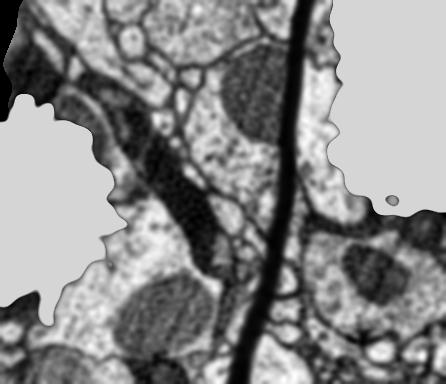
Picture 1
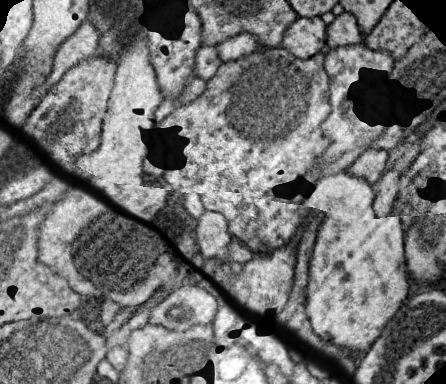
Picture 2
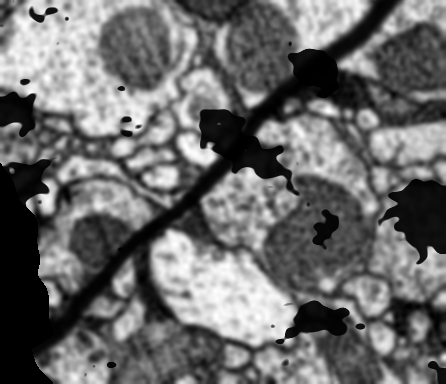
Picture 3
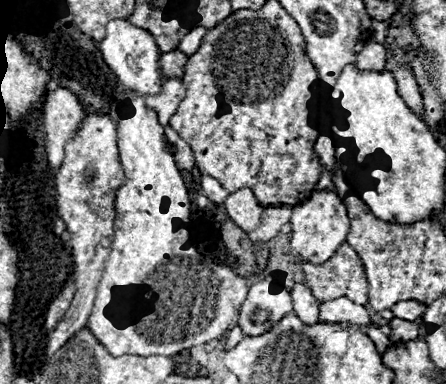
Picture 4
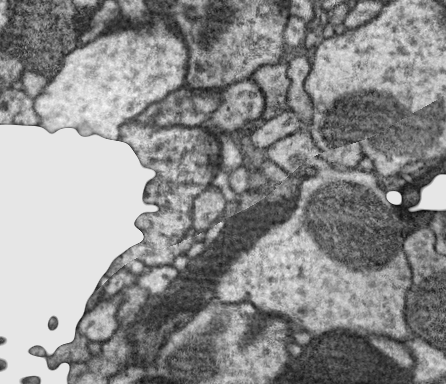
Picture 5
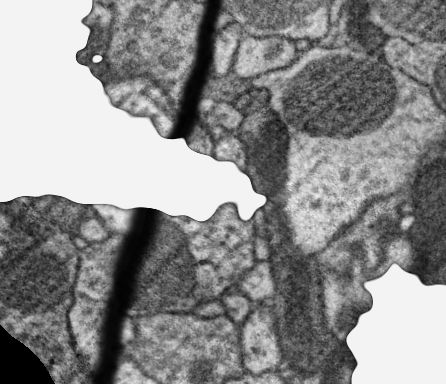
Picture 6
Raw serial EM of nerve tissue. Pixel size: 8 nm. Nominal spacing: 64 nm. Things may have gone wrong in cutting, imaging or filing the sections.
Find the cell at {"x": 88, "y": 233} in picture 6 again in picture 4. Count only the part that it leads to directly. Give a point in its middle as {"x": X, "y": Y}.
{"x": 372, "y": 58}

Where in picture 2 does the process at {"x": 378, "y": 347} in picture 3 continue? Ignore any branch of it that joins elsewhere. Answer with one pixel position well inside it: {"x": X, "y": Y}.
{"x": 343, "y": 30}

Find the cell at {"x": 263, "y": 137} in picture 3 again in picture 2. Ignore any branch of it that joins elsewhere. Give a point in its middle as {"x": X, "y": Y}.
{"x": 213, "y": 237}

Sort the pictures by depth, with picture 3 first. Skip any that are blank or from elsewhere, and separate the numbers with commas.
3, 1, 5, 6, 4, 2

